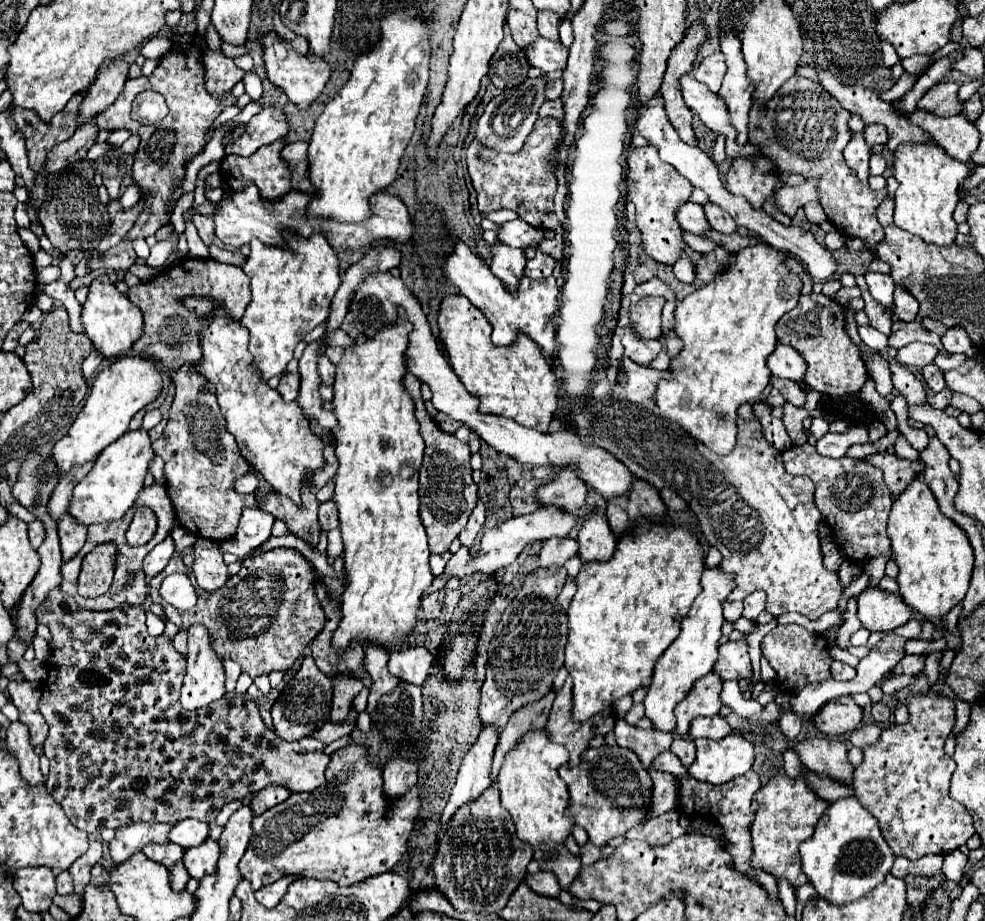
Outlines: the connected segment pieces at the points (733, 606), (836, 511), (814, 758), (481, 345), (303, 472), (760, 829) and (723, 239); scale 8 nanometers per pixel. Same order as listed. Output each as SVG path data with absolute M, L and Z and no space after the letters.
M726 601L724 603L724 617L726 617L726 621L736 621L738 617L742 617L742 601Z
M814 445L792 447L782 453L784 467L788 473L808 475L814 485L814 501L822 515L822 521L832 529L834 543L844 551L848 559L862 563L864 559L872 557L886 557L890 559L890 539L886 535L886 521L892 509L892 495L886 489L882 479L882 471L868 465L862 459L828 459L816 453Z
M808 737L792 743L804 767L824 777L852 783L852 765L846 759L846 745L828 737Z
M464 295L442 299L436 319L446 357L464 387L480 397L480 411L504 415L524 427L548 431L558 405L558 381L538 345L522 333L518 333L510 347L494 345L490 341L488 319Z
M186 297L184 303L198 315L208 317L206 327L200 331L204 357L202 363L194 367L194 371L208 379L206 391L212 391L218 397L220 411L226 419L226 429L234 435L240 453L254 465L254 469L272 485L278 495L290 497L296 505L302 503L302 487L308 485L312 475L326 465L322 455L324 443L310 431L308 419L294 401L282 401L276 389L260 381L260 375L252 367L252 355L248 351L250 333L246 327L242 327L238 321L232 321L224 311L212 313L212 303L208 303L204 297Z
M784 771L776 773L772 779L768 779L766 785L762 785L754 795L758 809L754 813L754 821L750 825L752 835L752 867L758 867L766 873L770 873L776 879L786 879L794 889L798 889L806 879L800 869L800 843L806 841L822 817L822 811L826 811L828 803L822 799L816 799L816 795L810 793L806 781L802 777L788 779Z
M710 229L710 231L706 233L706 238L712 239L712 241L714 241L717 245L722 245L730 252L736 252L747 246L754 246L758 242L762 241L761 238L757 236L742 237L738 233L734 233L733 235L725 235L714 229Z

